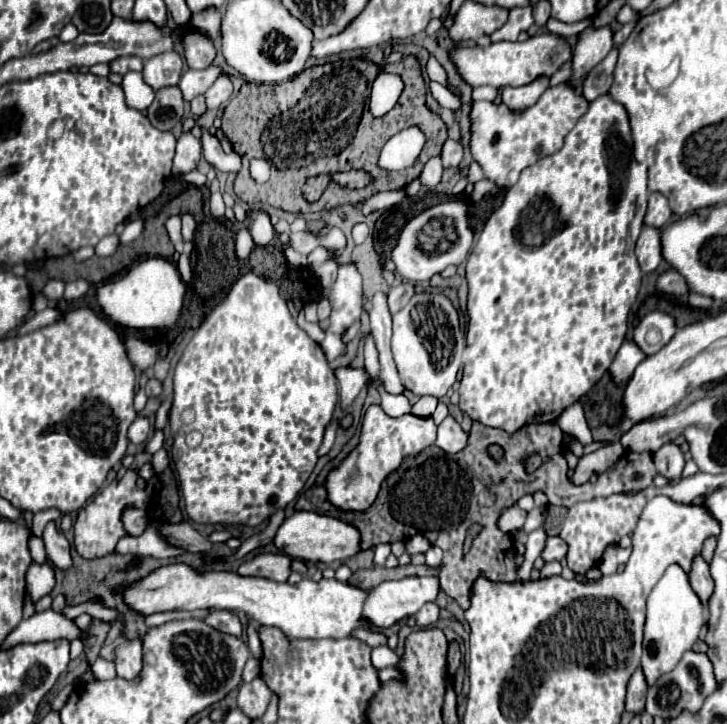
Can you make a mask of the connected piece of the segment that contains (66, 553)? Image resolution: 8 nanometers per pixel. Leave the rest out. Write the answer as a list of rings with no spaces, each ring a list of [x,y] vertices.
[[[53,521],[45,527],[43,541],[45,541],[47,557],[49,557],[49,561],[53,563],[53,567],[55,567],[55,569],[61,569],[61,571],[67,571],[67,569],[73,565],[71,545],[69,545],[69,541],[65,539],[65,535],[57,531],[57,527],[55,527]]]

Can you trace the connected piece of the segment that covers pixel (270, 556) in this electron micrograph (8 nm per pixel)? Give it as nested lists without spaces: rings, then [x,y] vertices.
[[[261,553],[255,555],[251,561],[245,561],[237,573],[243,577],[265,577],[271,581],[287,581],[291,569],[289,569],[291,557],[281,553]]]

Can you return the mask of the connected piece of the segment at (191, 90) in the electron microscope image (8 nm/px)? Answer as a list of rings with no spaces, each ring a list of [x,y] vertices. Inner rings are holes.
[[[211,63],[207,69],[201,69],[201,71],[189,69],[187,73],[183,73],[181,81],[179,81],[179,87],[183,91],[183,99],[191,101],[193,97],[205,93],[221,73],[223,73],[223,69],[217,67],[215,63]]]

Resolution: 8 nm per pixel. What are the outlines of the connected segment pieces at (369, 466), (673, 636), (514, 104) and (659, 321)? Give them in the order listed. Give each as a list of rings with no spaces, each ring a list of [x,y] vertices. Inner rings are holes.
[[[371,405],[363,417],[363,429],[361,429],[361,443],[359,447],[337,467],[327,475],[325,487],[329,493],[329,501],[341,509],[355,509],[365,511],[377,497],[381,481],[401,465],[403,457],[417,455],[427,445],[435,443],[437,425],[431,417],[421,419],[415,415],[403,415],[403,417],[389,417],[383,413],[379,405]]]
[[[671,565],[661,581],[653,587],[647,599],[647,621],[645,621],[645,641],[641,667],[645,673],[647,685],[655,685],[657,679],[665,673],[671,673],[681,655],[693,647],[693,641],[699,639],[699,629],[703,625],[703,605],[689,585],[689,577],[679,565]]]
[[[539,75],[537,79],[533,79],[531,83],[527,83],[523,87],[505,87],[501,91],[503,103],[509,105],[511,109],[525,109],[525,107],[533,105],[547,87],[549,87],[547,75]]]
[[[651,311],[635,327],[633,339],[645,355],[657,353],[675,335],[675,321],[665,311]]]

